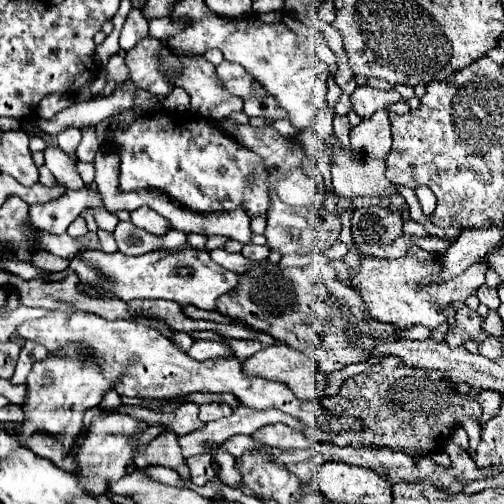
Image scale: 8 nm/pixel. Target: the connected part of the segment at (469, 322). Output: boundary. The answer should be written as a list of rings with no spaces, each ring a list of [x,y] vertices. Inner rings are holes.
[[[464,306],[456,312],[456,326],[448,330],[444,342],[450,344],[450,348],[460,346],[468,338],[472,338],[476,342],[484,342],[486,334],[482,332],[480,326],[482,326],[482,316],[476,310]]]

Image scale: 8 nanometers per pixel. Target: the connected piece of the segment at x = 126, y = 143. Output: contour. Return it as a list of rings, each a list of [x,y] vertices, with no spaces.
[[[156,110],[136,118],[130,126],[118,128],[112,132],[112,152],[120,156],[120,188],[124,192],[130,190],[160,190],[180,202],[190,212],[208,214],[208,212],[230,212],[238,206],[246,206],[250,216],[266,214],[268,210],[268,184],[262,158],[256,152],[246,150],[238,142],[234,142],[226,132],[210,122],[204,116],[174,114],[168,110]]]

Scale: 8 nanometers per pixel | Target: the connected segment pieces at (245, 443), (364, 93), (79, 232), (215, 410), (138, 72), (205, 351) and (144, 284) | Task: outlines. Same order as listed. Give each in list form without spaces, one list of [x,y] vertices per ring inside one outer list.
[[[234,436],[232,440],[228,440],[228,444],[224,442],[220,446],[220,450],[226,450],[230,452],[232,456],[242,456],[242,452],[248,452],[248,450],[254,450],[254,448],[260,448],[262,444],[258,444],[252,436]]]
[[[358,86],[352,96],[352,108],[360,118],[370,118],[376,110],[384,110],[386,106],[400,102],[402,96],[396,90],[376,90],[372,86]]]
[[[78,216],[78,218],[76,218],[76,220],[70,224],[66,232],[76,239],[84,236],[88,232],[85,220]]]
[[[208,402],[208,404],[200,406],[200,420],[202,422],[210,422],[210,420],[216,420],[216,418],[222,418],[222,416],[230,416],[230,414],[232,414],[232,408],[228,404]]]
[[[142,38],[134,48],[126,52],[124,64],[128,68],[128,80],[132,80],[138,88],[148,90],[158,96],[166,96],[172,90],[172,84],[164,78],[164,72],[176,74],[180,64],[174,56],[156,58],[156,50],[160,50],[160,40],[156,38]]]
[[[198,340],[192,344],[188,350],[188,356],[194,360],[214,360],[216,356],[234,356],[224,342],[208,342],[208,340]]]
[[[190,246],[176,250],[152,250],[140,256],[126,256],[120,252],[104,254],[86,250],[82,256],[70,260],[70,270],[76,272],[82,280],[90,282],[94,288],[106,288],[104,282],[98,280],[96,270],[106,276],[112,284],[110,290],[124,302],[130,300],[146,300],[146,298],[164,298],[180,304],[192,304],[202,310],[216,310],[216,298],[230,292],[236,286],[236,274],[220,268],[208,252],[196,250]]]

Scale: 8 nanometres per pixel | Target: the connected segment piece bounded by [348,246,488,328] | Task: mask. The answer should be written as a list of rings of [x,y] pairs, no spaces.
[[[410,246],[408,252],[402,258],[362,258],[358,270],[348,272],[348,282],[350,286],[360,294],[364,300],[364,310],[380,320],[380,322],[392,322],[400,328],[410,328],[414,324],[422,324],[426,328],[438,328],[442,322],[446,322],[446,316],[442,314],[442,308],[450,306],[456,300],[466,300],[468,296],[476,294],[476,290],[484,284],[484,274],[486,274],[486,264],[476,262],[472,268],[466,272],[458,274],[456,278],[450,278],[442,284],[430,284],[430,286],[418,286],[418,280],[438,274],[438,260],[434,254]]]

